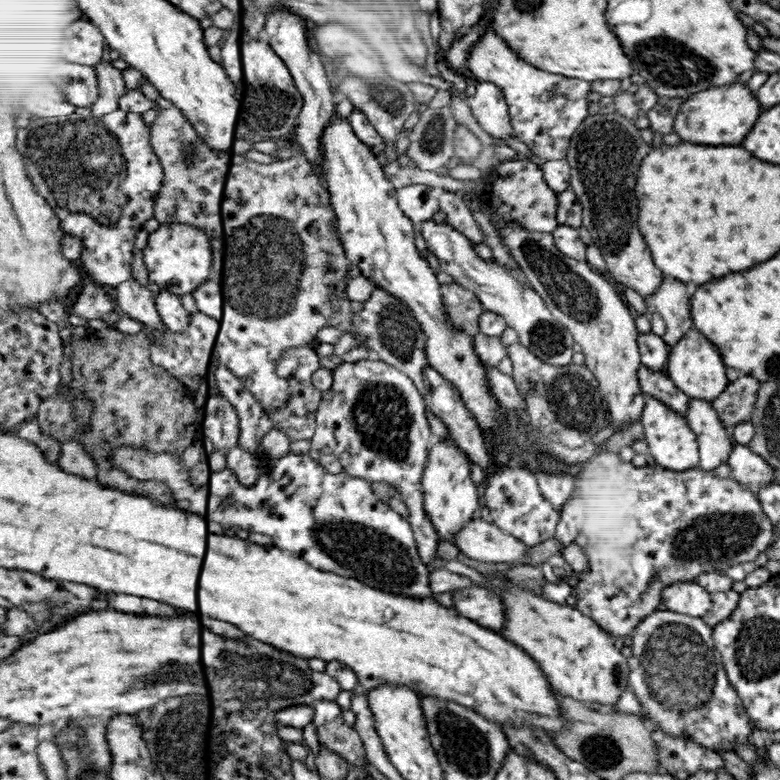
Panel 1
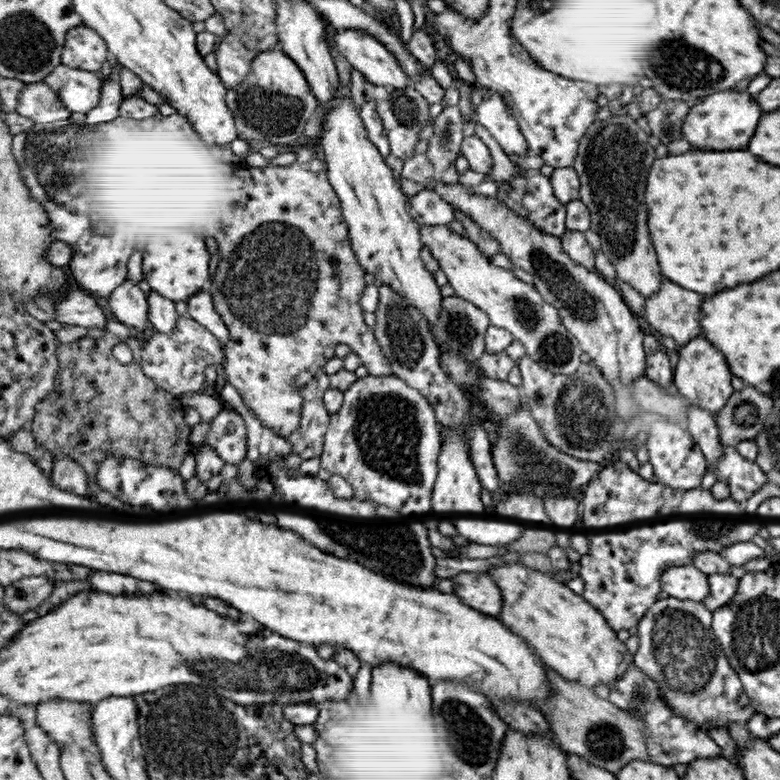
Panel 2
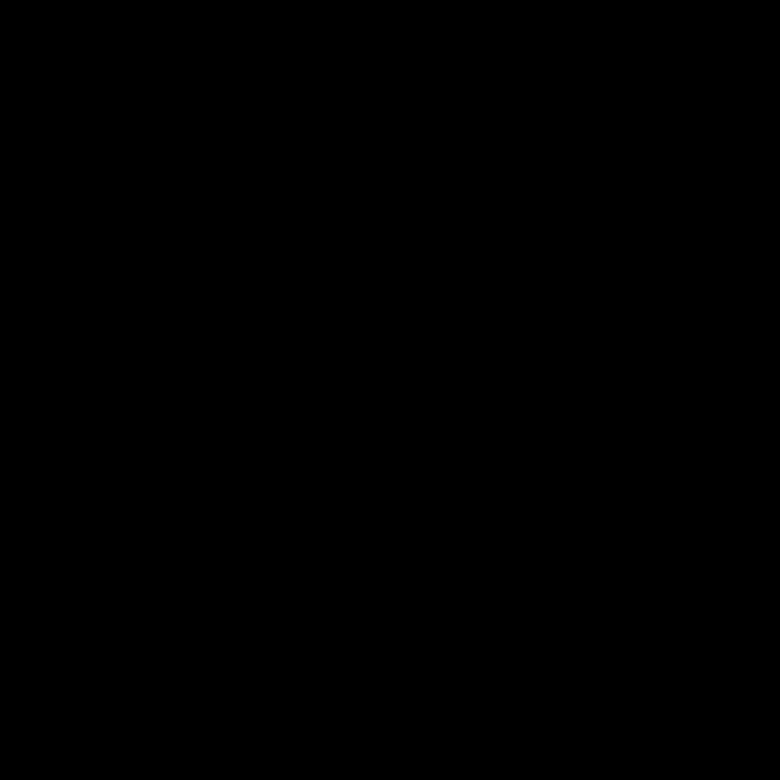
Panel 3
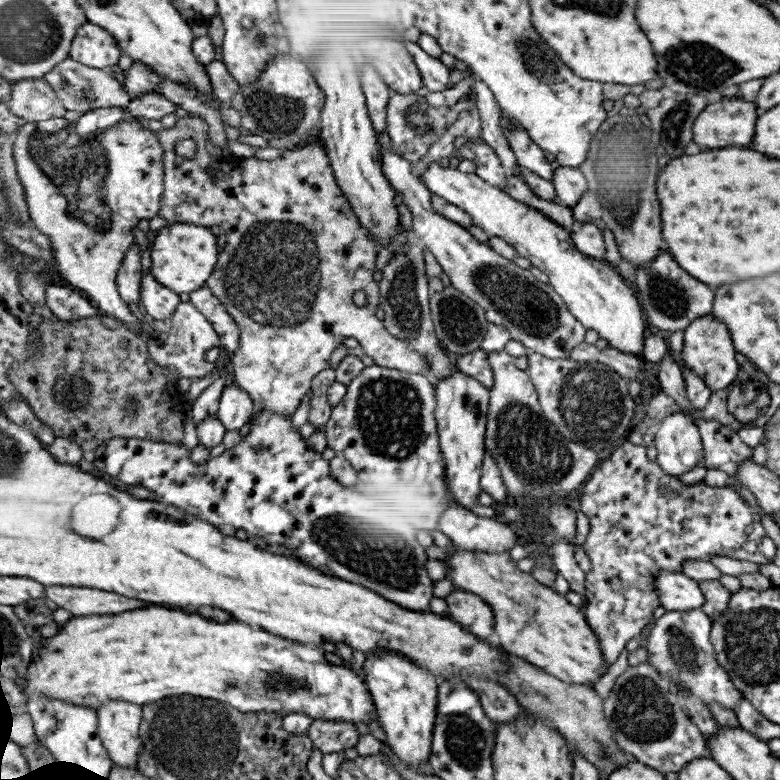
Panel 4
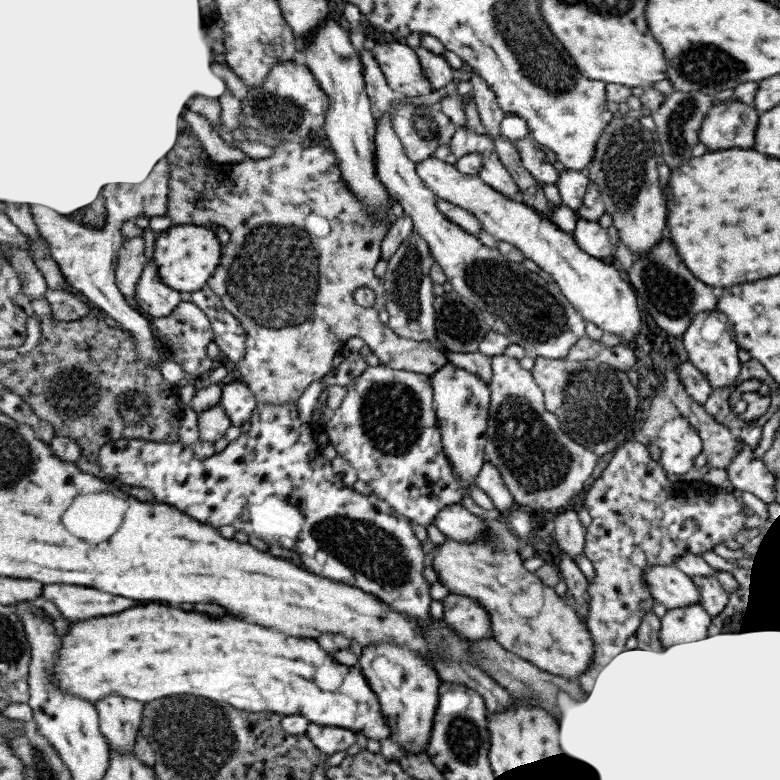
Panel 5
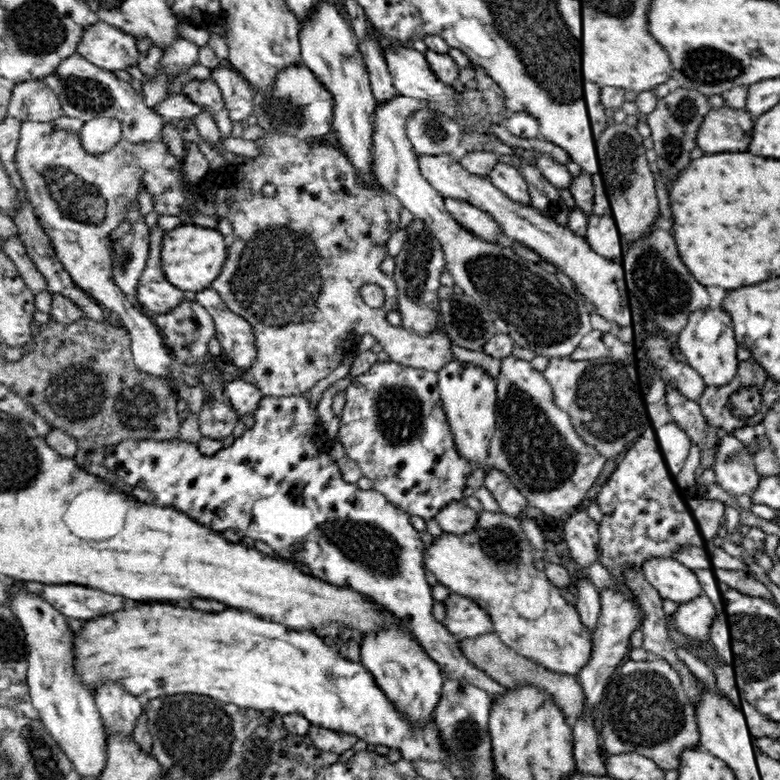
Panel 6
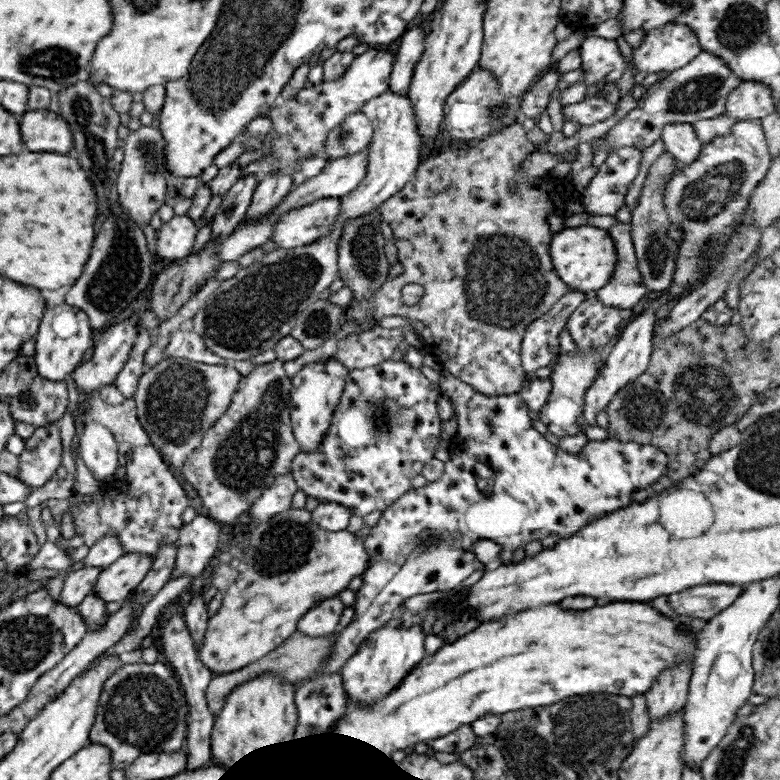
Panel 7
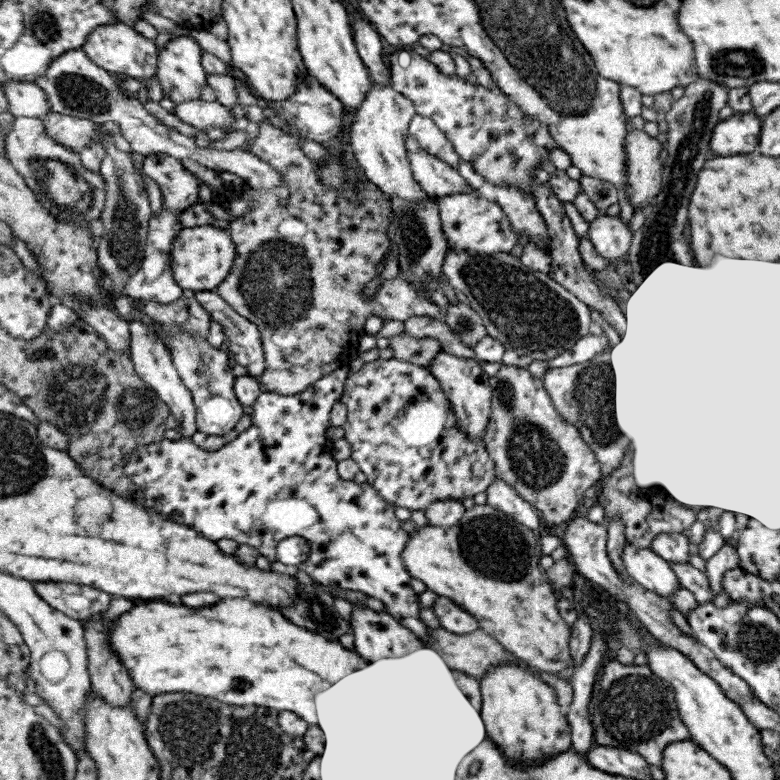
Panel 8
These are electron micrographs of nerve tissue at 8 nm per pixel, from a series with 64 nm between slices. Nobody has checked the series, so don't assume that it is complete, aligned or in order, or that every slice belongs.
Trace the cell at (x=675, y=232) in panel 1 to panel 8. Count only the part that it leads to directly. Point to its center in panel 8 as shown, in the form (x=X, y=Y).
(x=754, y=219)

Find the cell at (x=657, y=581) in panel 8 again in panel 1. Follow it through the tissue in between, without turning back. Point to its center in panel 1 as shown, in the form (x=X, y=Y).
(x=688, y=598)

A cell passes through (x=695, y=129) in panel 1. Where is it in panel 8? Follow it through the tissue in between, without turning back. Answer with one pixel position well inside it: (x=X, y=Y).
(x=738, y=135)

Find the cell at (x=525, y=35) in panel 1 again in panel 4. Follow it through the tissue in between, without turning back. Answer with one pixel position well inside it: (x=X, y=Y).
(x=589, y=19)

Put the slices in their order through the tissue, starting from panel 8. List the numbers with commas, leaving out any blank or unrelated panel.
8, 7, 6, 5, 4, 2, 1

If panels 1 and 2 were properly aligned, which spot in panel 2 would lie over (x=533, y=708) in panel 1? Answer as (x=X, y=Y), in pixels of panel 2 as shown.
(x=537, y=696)

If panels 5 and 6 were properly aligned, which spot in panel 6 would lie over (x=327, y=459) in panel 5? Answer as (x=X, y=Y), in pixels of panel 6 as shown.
(x=331, y=458)

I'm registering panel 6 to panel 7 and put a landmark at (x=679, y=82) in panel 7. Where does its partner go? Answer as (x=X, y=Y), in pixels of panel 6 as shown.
(x=103, y=81)

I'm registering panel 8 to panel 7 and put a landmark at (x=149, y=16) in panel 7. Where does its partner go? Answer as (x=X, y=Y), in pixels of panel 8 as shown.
(x=630, y=16)

